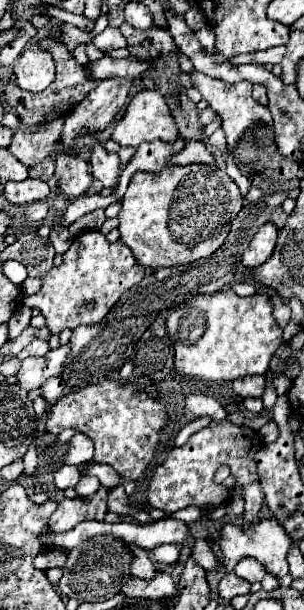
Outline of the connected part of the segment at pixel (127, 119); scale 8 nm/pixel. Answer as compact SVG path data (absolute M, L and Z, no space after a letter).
M143 89L127 105L111 139L121 147L139 147L143 141L153 139L175 143L179 139L179 129L163 95L159 91Z

